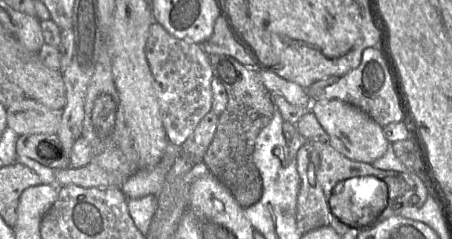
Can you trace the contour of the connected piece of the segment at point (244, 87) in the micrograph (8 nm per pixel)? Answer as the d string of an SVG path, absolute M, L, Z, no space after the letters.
M208 54L213 76L223 85L228 102L218 116L218 124L203 161L210 172L231 192L241 208L256 204L262 197L263 186L254 162L254 148L260 131L271 121L274 104L265 88L260 72L248 68L228 55Z

